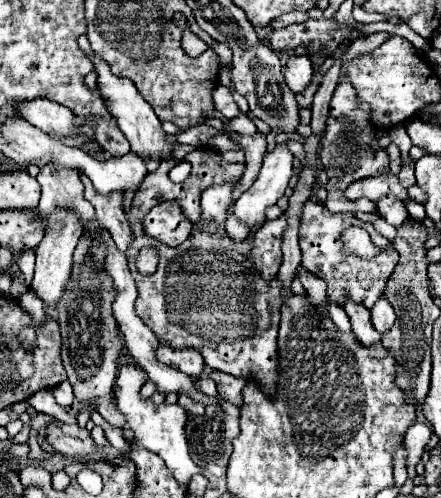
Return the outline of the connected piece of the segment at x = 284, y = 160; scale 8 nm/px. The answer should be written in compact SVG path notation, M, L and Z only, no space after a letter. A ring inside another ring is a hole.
M286 142L276 144L272 152L264 154L264 164L256 182L248 192L244 192L244 196L240 196L234 210L236 216L248 224L248 228L266 222L264 210L268 206L274 206L276 200L284 196L292 176L292 162L294 154L288 150Z

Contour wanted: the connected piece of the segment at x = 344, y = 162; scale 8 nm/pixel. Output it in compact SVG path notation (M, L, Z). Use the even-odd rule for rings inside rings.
M342 78L332 96L332 102L330 102L330 116L326 122L326 130L324 130L324 138L322 138L322 152L320 152L320 160L328 174L328 184L326 184L328 198L324 204L332 212L342 212L342 210L344 212L358 212L358 210L376 212L376 204L372 200L356 200L356 202L344 200L344 190L348 188L350 182L388 174L388 170L390 170L386 148L378 146L378 138L374 134L374 126L372 126L368 114L370 114L370 106L358 104L352 82L348 78Z

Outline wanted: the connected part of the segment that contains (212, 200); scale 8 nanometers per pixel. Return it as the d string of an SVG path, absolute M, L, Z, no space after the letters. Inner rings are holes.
M224 184L224 186L210 186L202 194L202 220L204 222L218 222L224 226L226 210L232 204L232 188L236 184Z

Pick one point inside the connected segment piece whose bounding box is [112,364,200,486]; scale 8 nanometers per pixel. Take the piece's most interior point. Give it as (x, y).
(161, 429)

